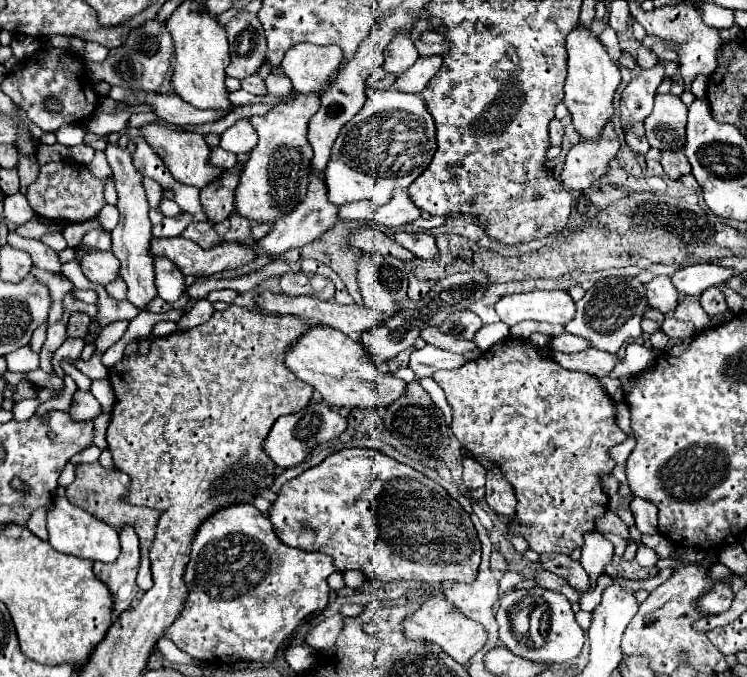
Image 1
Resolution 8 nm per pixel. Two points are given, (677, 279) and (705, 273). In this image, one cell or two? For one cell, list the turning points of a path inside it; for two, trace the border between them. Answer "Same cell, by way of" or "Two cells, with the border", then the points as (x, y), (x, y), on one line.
Same cell, by way of (679, 284)

